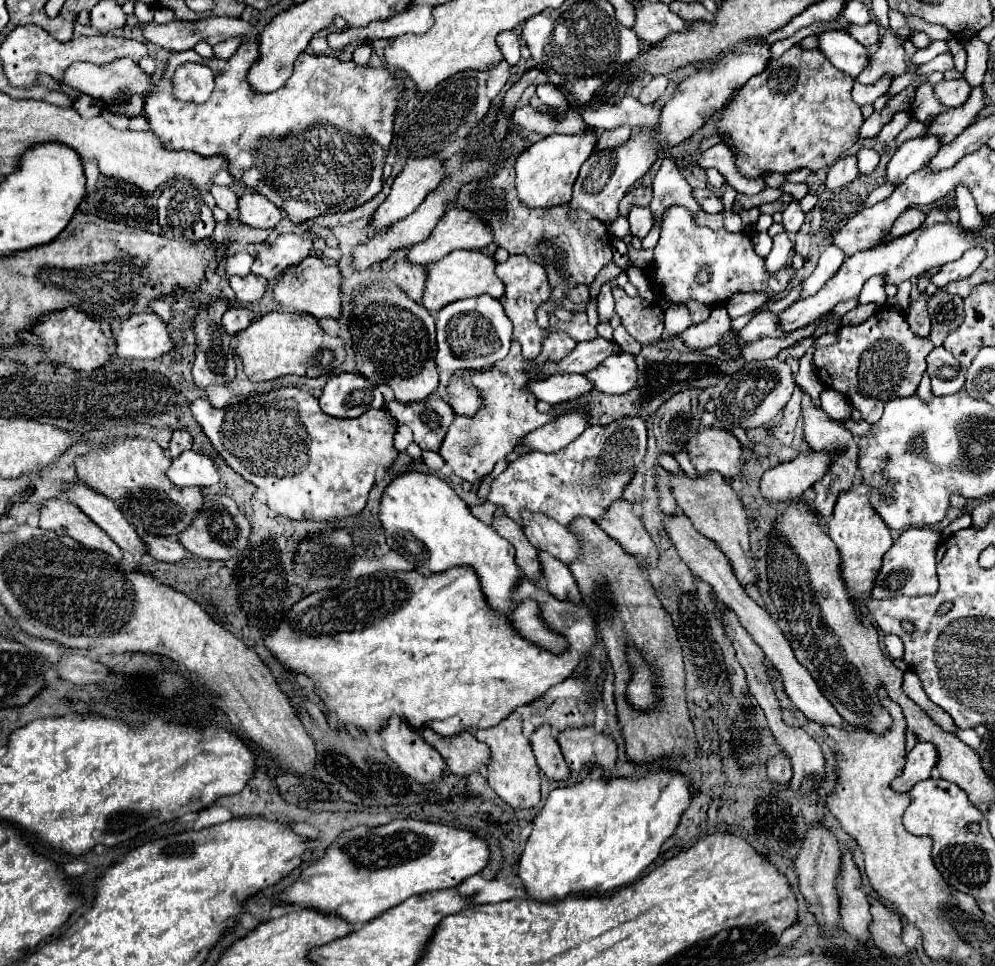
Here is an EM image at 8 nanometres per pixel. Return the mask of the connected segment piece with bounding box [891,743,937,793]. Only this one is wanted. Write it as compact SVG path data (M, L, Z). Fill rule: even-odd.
M917 743L907 755L905 767L899 777L893 779L891 787L897 793L907 793L917 781L931 777L931 769L937 765L937 749L931 743Z

